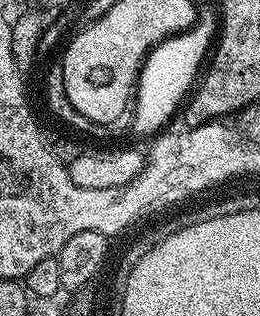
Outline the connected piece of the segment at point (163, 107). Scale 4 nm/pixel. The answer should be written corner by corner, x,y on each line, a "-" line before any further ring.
199,19
190,29
167,38
147,54
139,74
137,92
133,97
133,113
135,109
137,132
158,134
164,128
162,125
174,115
175,108
177,108
177,113
200,76
201,66
208,56
212,41
213,29
210,29
203,19

